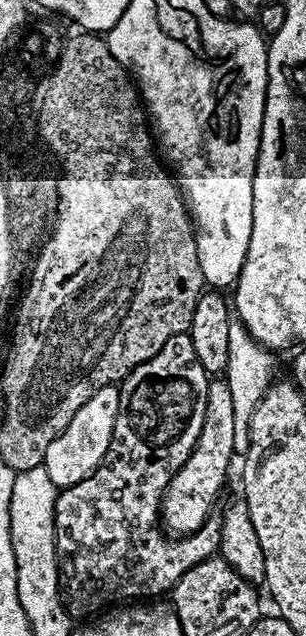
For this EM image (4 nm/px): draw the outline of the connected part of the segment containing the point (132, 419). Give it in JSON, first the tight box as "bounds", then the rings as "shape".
{"bounds":[54,334,222,618],"shape":[[[188,334],[170,336],[160,351],[148,358],[148,362],[136,365],[121,381],[120,410],[109,450],[92,475],[76,482],[76,486],[61,489],[56,498],[54,544],[58,547],[62,603],[71,617],[90,618],[107,606],[161,597],[158,595],[174,589],[176,582],[184,578],[192,566],[219,551],[222,530],[217,519],[207,520],[203,528],[190,536],[177,538],[168,538],[159,527],[162,496],[180,466],[188,462],[200,438],[209,385],[208,374],[204,366],[200,366],[200,358],[196,358],[196,350]]]}

